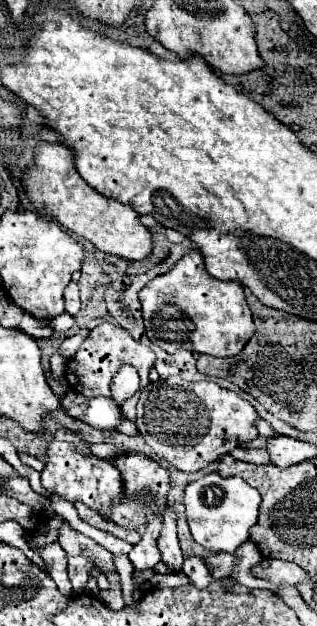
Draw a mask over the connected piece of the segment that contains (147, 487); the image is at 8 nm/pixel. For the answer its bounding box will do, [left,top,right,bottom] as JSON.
[110,453,172,574]

